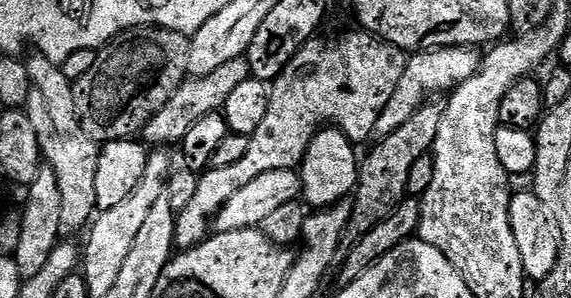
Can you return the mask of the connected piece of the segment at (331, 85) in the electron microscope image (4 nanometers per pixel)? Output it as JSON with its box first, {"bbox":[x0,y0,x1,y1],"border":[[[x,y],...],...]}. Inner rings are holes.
{"bbox":[174,33,408,251],"border":[[[357,33],[346,34],[335,42],[305,42],[280,76],[269,83],[268,113],[260,128],[250,135],[244,160],[228,164],[228,168],[207,169],[198,179],[193,199],[186,208],[177,211],[174,244],[179,251],[190,250],[206,241],[212,220],[217,218],[222,205],[232,200],[240,188],[252,184],[256,176],[301,167],[308,144],[319,130],[326,127],[342,130],[355,144],[369,143],[374,138],[376,120],[380,120],[380,112],[388,108],[396,84],[400,84],[400,76],[404,76],[408,58],[404,51],[383,38]]]}

